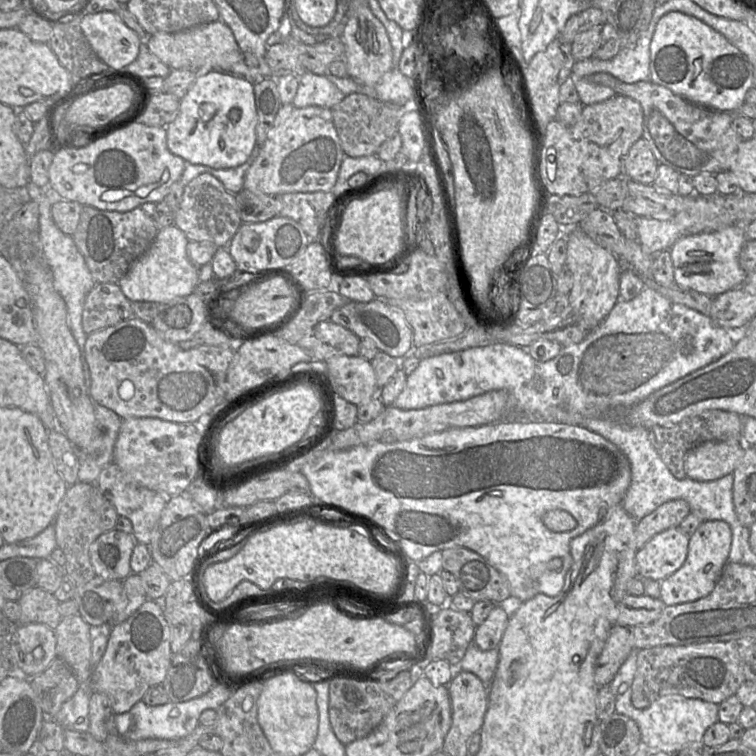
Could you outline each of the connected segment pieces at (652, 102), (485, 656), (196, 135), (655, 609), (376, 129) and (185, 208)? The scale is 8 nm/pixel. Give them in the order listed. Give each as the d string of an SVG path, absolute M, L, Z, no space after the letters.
M598 72L587 76L587 82L609 87L617 95L626 96L637 101L643 111L643 134L654 157L659 164L665 164L680 174L691 177L701 173L714 174L729 170L735 159L735 153L743 141L732 127L732 114L718 111L709 107L691 103L673 93L668 88L651 81L640 81L634 84L623 83L611 74Z
M471 643L460 662L460 668L463 671L475 674L489 687L494 678L498 660L499 651L497 648L483 651L476 644Z
M220 70L202 72L185 96L175 119L166 126L168 149L186 163L214 169L244 164L256 143L257 111L254 84Z
M627 594L618 604L616 624L633 627L651 623L659 618L665 607L660 598Z
M351 93L332 109L336 128L345 156L363 157L377 155L381 145L397 132L403 108L391 102L382 102L363 93Z
M202 173L185 185L179 208L174 214L174 224L185 233L189 241L211 242L221 248L229 245L242 220L237 211L235 195L227 191L216 177L209 173Z

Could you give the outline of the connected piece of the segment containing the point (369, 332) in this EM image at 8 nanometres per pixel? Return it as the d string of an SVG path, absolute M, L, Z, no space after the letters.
M374 298L367 303L349 301L333 311L330 321L353 332L359 339L370 339L379 351L396 359L404 359L413 350L413 335L404 314L385 299Z

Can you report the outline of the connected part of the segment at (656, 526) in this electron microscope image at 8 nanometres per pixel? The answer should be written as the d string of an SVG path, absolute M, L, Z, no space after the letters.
M677 499L664 503L642 518L637 522L635 528L635 547L637 550L656 534L678 527L690 512L688 502Z

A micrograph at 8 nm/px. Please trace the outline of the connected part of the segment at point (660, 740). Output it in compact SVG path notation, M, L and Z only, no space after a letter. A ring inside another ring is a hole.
M633 650L621 665L609 688L615 695L615 712L633 719L641 732L641 739L653 750L667 754L678 754L689 746L704 745L703 735L706 729L718 720L718 705L700 699L687 698L682 695L665 695L656 699L648 708L637 709L631 701L632 682L637 670L637 651ZM625 683L627 689L619 693L619 686Z

